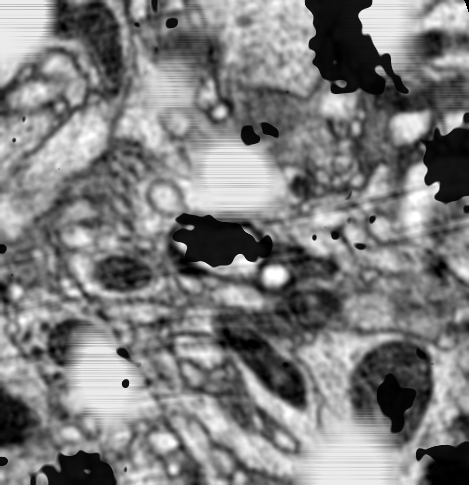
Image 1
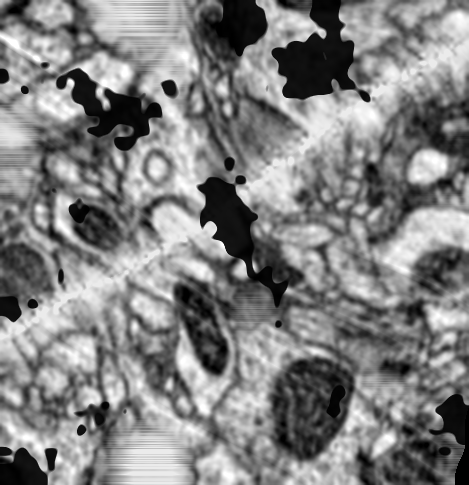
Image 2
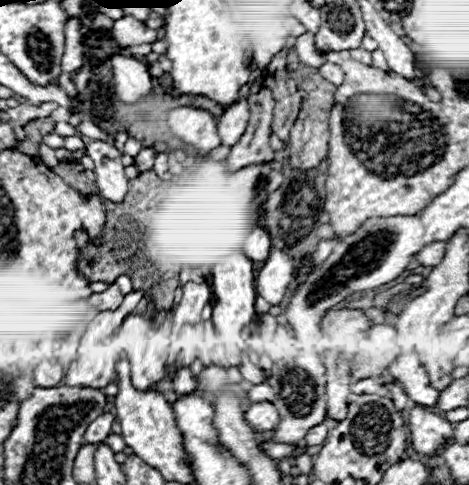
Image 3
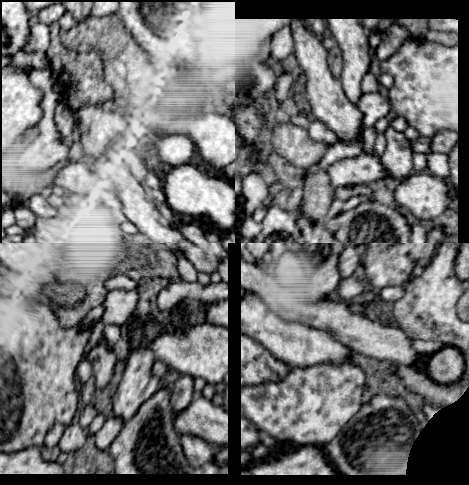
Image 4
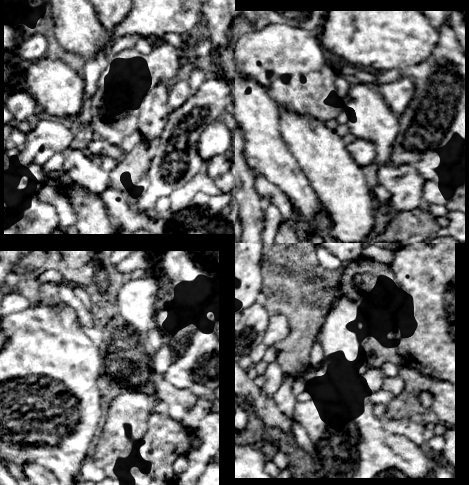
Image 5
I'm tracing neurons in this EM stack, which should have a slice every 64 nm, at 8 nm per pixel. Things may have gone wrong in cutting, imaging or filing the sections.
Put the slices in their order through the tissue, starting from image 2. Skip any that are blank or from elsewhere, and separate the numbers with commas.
2, 1, 3, 4, 5

